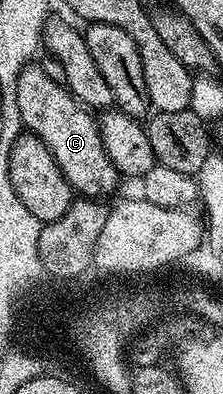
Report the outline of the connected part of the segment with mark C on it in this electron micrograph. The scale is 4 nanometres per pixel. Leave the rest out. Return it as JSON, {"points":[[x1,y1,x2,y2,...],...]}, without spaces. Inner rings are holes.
{"points":[[31,62,24,70,20,70,16,82,16,106,20,106,23,129,31,136,38,136,40,142,44,142,48,150,52,150,52,158,56,158,56,166,60,166,64,178,79,197,107,198,106,196,112,195,117,190,120,173,104,150,97,119,92,115,91,109,78,103,78,99,73,96,65,83,48,78,41,63]]}

